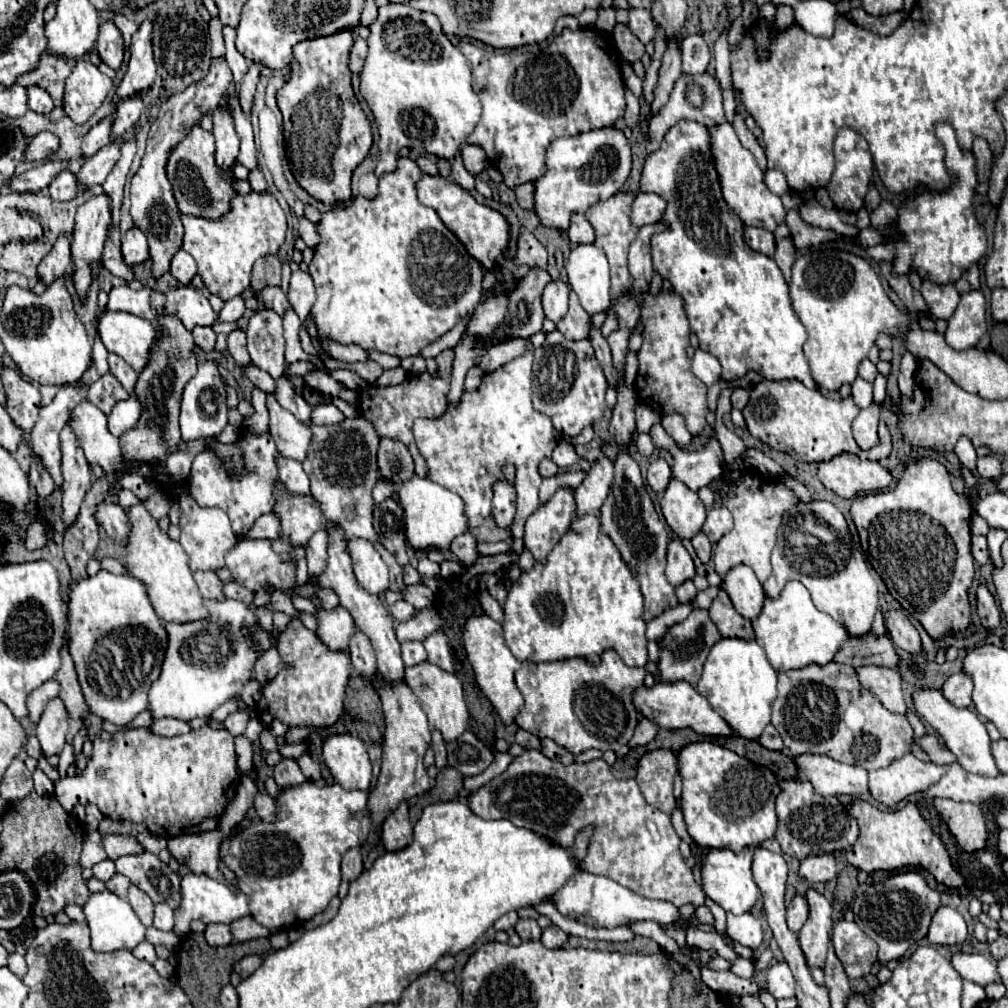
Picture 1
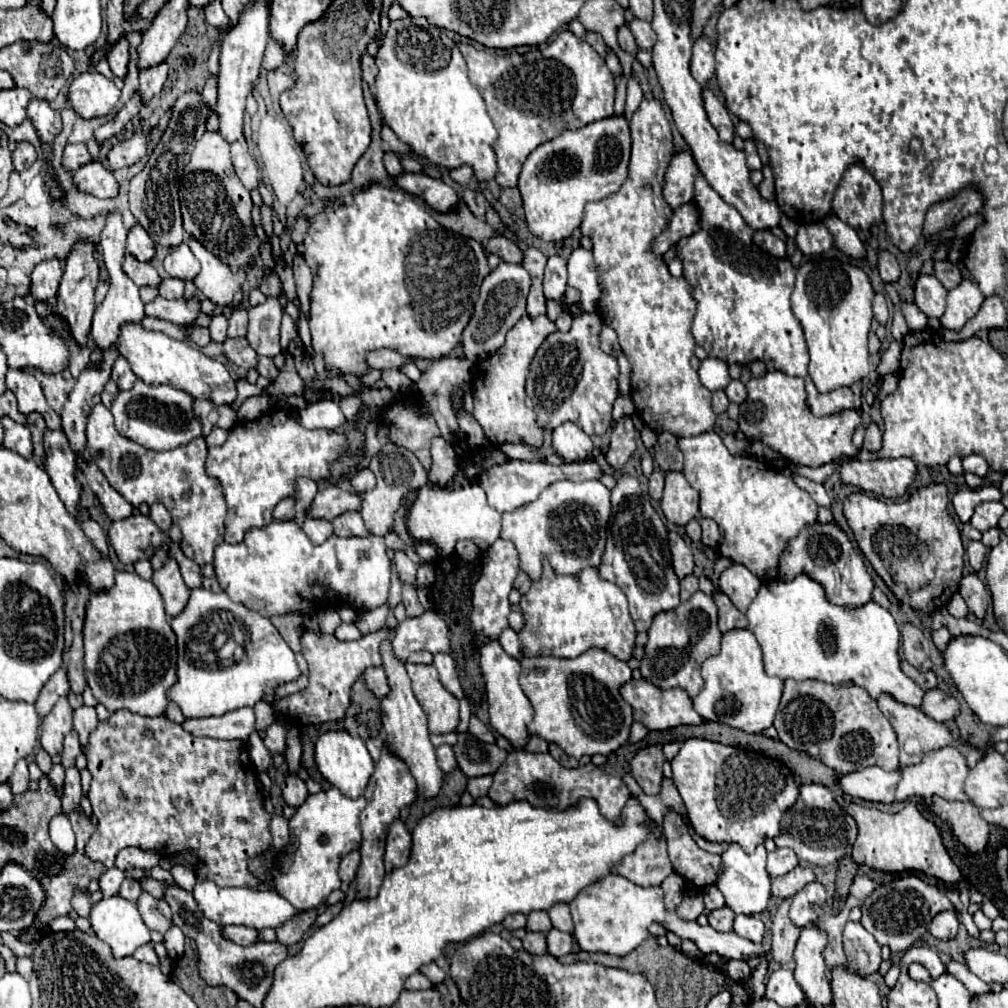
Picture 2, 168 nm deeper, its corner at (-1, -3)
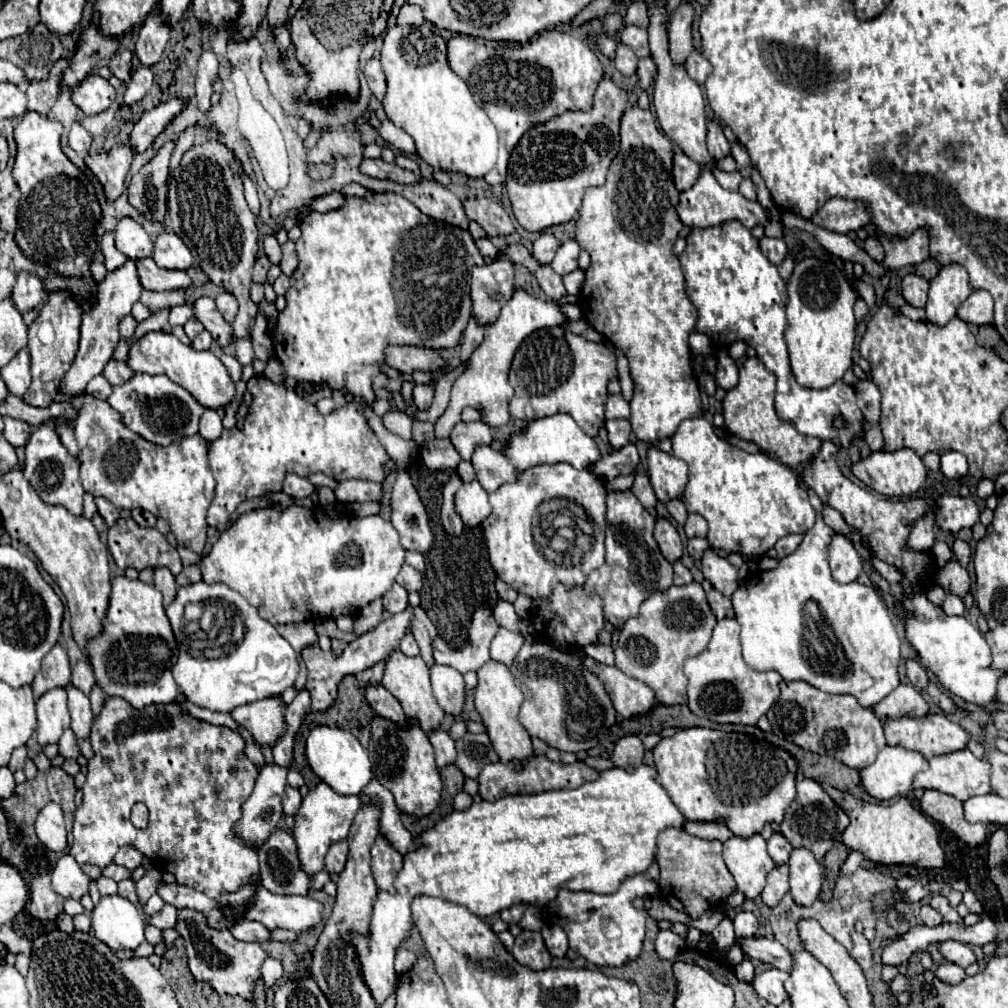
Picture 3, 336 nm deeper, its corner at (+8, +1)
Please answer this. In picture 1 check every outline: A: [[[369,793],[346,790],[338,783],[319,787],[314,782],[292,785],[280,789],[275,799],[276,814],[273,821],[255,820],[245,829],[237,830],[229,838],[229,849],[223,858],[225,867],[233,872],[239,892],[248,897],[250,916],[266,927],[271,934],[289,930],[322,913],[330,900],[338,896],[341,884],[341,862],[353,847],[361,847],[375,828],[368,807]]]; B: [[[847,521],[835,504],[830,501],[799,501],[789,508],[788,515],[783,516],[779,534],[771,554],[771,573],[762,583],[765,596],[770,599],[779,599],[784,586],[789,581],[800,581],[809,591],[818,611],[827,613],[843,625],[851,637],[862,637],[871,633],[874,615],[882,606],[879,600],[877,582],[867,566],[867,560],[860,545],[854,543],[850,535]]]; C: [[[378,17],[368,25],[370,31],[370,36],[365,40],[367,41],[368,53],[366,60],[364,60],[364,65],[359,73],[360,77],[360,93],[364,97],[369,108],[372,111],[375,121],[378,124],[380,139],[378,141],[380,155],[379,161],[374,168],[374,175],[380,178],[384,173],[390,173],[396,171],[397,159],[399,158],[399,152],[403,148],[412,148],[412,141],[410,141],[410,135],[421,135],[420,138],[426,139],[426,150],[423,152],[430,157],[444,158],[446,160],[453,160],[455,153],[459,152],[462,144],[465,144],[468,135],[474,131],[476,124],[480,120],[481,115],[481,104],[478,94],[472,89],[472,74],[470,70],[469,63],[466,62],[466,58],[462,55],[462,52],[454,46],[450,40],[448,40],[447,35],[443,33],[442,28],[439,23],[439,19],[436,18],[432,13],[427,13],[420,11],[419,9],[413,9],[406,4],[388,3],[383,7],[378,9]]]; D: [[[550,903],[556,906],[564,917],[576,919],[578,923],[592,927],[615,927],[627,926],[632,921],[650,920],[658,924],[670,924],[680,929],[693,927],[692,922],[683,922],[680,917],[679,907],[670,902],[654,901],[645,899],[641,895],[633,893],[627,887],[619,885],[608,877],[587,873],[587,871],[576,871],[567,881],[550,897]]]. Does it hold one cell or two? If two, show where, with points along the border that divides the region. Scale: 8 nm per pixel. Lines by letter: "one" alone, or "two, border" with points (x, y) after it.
A: one
B: one
C: one
D: one

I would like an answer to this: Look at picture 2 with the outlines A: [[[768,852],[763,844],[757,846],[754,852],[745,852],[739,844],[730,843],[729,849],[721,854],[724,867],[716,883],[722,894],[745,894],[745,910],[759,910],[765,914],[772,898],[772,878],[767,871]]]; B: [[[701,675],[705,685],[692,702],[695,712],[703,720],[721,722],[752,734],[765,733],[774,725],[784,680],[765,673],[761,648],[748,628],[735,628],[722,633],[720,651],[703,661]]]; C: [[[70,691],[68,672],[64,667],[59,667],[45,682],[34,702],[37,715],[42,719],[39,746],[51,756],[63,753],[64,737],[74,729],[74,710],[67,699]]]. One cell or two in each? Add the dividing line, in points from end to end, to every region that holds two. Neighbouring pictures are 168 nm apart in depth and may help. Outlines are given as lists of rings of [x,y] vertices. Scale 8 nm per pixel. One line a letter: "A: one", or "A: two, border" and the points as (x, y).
A: one
B: one
C: two, border (66, 697), (62, 696), (42, 719)

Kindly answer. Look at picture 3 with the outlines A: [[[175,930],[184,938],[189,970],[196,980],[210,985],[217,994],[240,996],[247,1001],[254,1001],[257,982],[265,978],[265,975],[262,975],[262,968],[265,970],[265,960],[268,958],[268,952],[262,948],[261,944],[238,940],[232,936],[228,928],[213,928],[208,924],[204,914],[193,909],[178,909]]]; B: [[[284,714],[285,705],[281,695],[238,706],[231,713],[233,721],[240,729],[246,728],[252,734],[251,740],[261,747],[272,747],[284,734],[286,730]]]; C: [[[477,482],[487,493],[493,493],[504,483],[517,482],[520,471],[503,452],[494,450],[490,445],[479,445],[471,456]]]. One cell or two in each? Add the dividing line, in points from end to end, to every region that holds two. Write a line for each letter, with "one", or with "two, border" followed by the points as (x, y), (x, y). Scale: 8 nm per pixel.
A: one
B: one
C: one

